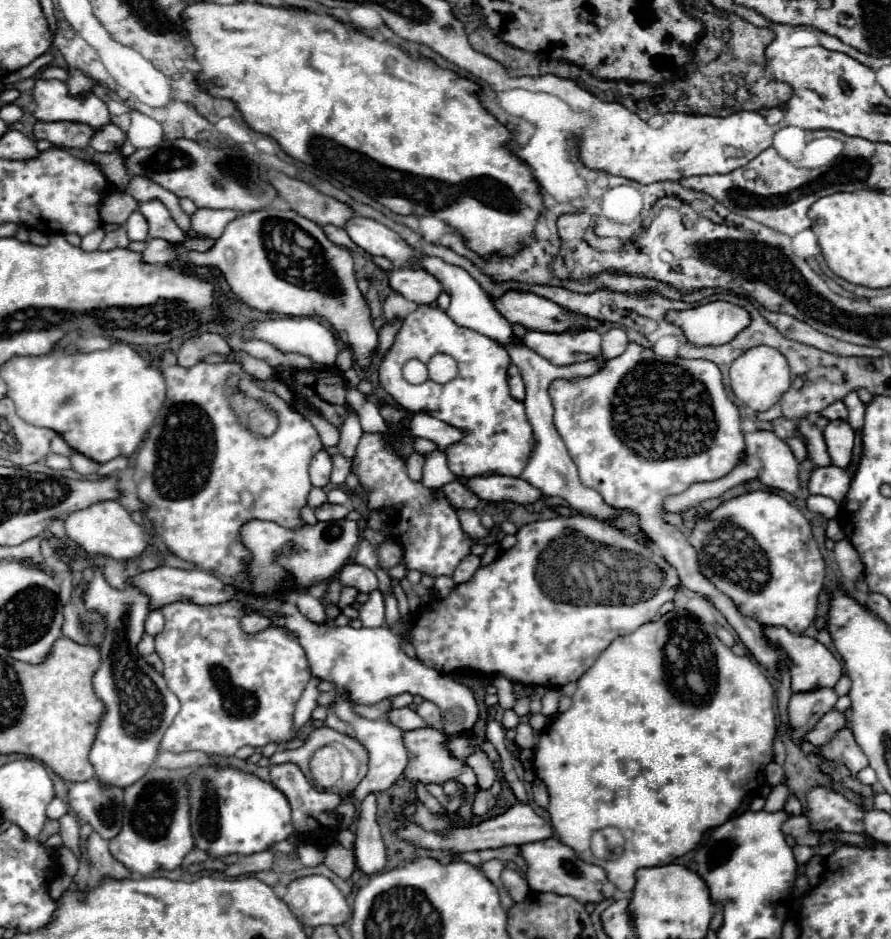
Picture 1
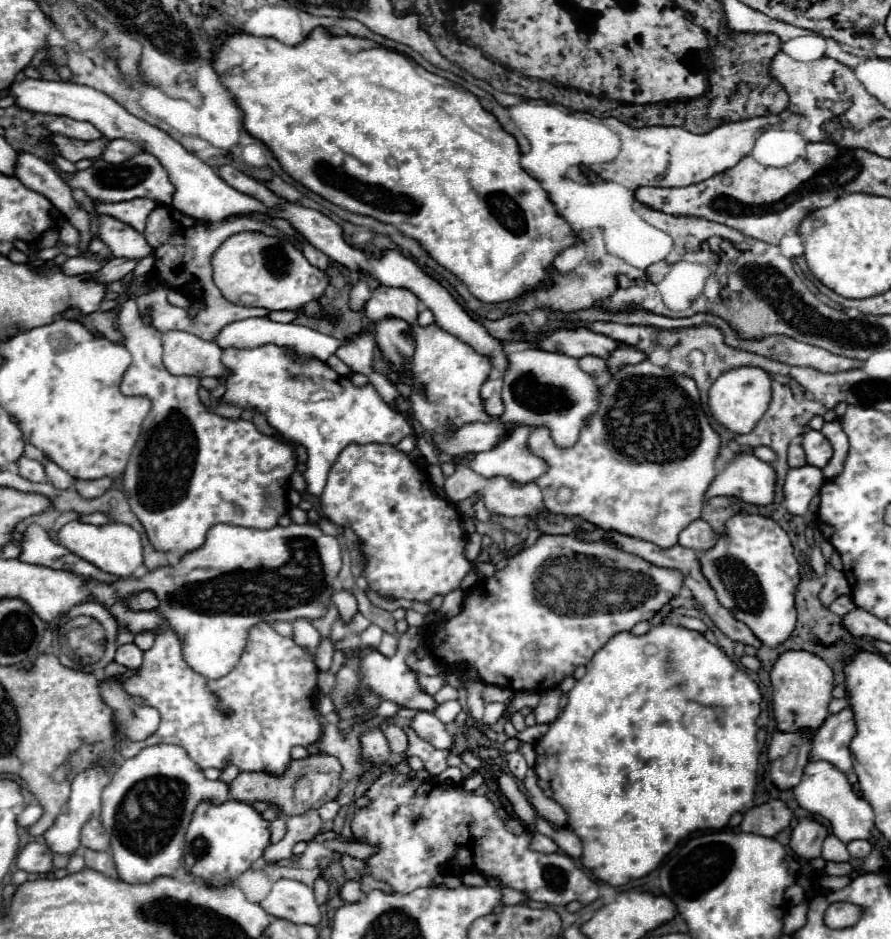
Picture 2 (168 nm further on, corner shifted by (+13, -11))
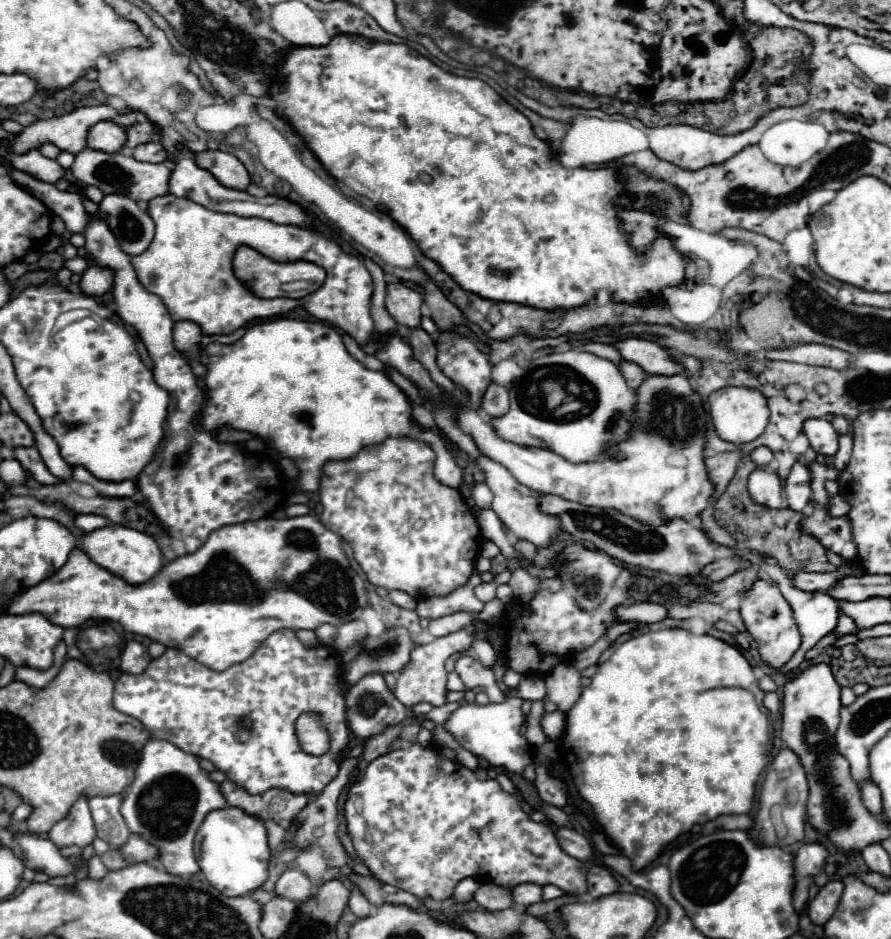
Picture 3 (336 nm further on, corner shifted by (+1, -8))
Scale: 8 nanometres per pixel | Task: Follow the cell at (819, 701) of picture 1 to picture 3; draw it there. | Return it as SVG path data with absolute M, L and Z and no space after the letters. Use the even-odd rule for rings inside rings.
M783 748L771 764L771 772L761 790L759 812L755 818L751 838L767 844L767 846L789 846L793 842L803 840L803 824L805 824L805 804L809 796L809 784L805 770L801 766L799 756L791 748Z

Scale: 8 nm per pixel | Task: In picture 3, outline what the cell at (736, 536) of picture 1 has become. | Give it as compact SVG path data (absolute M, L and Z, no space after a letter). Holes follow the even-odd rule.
M765 578L755 580L749 590L739 594L739 598L741 598L741 618L747 626L747 632L759 644L761 660L773 668L781 668L801 646L801 634L797 630L789 602L783 598L779 586Z

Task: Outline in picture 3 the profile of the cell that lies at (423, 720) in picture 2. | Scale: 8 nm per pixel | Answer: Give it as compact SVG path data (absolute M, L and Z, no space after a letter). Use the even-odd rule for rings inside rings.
M507 698L503 704L487 704L487 706L463 704L445 720L443 728L451 732L463 748L485 758L489 764L501 766L507 772L523 772L523 768L533 762L533 754L525 736L521 736L521 726L525 722L521 706L523 706L521 698Z

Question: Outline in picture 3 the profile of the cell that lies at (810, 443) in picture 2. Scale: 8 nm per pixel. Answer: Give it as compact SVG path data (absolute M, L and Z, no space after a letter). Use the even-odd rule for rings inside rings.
M811 418L803 424L803 434L809 438L811 448L821 456L835 456L839 434L831 426L831 422L823 418Z

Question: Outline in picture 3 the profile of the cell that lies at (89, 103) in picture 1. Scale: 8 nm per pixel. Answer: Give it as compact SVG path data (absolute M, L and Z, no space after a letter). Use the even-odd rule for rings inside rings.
M101 120L89 128L87 144L93 150L101 152L121 152L125 142L125 130L111 120Z

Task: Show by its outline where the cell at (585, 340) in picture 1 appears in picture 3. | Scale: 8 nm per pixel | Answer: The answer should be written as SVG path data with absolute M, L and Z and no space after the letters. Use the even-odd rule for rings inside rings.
M621 360L619 364L617 364L617 368L621 368L621 374L625 376L625 380L627 380L627 384L629 384L629 388L639 388L639 384L641 384L641 380L645 378L645 372L643 372L643 368L639 368L637 364L633 364L633 362L627 362L627 360Z

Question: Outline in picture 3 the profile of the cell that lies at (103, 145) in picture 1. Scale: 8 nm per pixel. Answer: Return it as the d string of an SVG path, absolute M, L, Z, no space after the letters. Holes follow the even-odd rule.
M159 142L139 144L137 148L131 150L131 156L135 160L143 160L143 162L165 162L167 160L167 152Z

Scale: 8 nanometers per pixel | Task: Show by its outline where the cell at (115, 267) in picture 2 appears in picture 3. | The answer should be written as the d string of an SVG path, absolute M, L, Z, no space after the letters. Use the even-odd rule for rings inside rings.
M89 266L87 274L81 274L81 290L91 296L101 296L113 286L113 270L101 266Z

